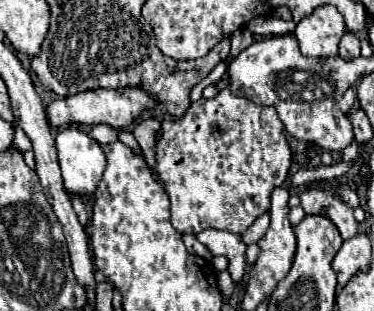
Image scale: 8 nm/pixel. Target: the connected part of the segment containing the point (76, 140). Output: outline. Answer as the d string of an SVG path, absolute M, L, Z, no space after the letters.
M65 128L55 136L63 188L69 196L93 194L105 170L105 154L89 134L79 128Z

